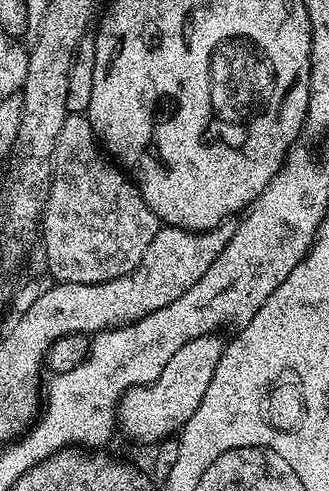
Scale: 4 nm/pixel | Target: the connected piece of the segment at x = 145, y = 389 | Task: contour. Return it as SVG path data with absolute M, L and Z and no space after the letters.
M218 333L197 336L197 340L189 340L189 344L177 348L177 353L173 355L173 360L161 368L161 376L152 382L150 386L135 386L132 390L126 390L123 397L119 399L117 407L117 426L120 431L124 430L131 438L136 438L139 442L151 442L158 444L164 438L172 437L183 425L197 412L205 392L209 389L209 380L213 380L213 372L217 372L217 364L221 360L224 339L219 339Z

